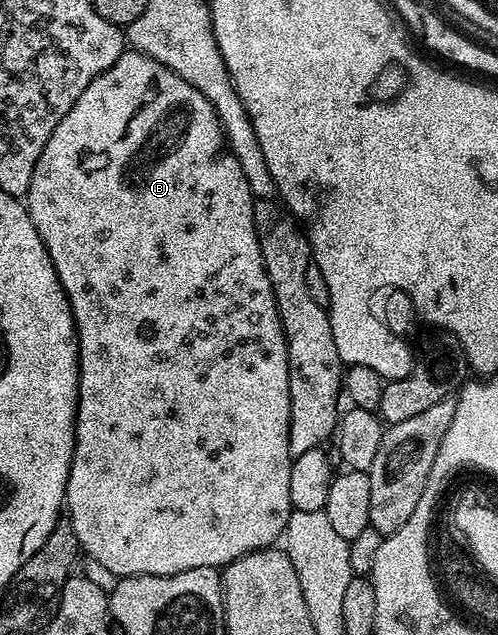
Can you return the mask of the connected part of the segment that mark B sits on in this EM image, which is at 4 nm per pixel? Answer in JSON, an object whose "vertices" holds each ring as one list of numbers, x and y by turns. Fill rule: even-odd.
{"vertices":[[127,49,125,54,112,64,112,68,105,70,100,76,96,76,80,92,76,104,68,108,68,112,56,124,56,132,48,136,48,144,44,144,44,152,40,152,40,160,36,160,36,168,32,172,32,184,30,191,24,195,24,205,30,214,32,224,36,232,40,232,40,240,44,240,44,248,48,248,48,256,56,268,56,276,64,288,64,292,70,301,74,327,78,333,78,415,74,421,74,451,72,452,72,464,70,475,66,485,65,513,68,515,70,526,76,532,76,540,79,547,98,566,103,566,108,573,118,578,131,578,137,574,151,574,152,576,169,576,188,572,192,568,224,568,228,563,234,562,240,556,250,554,253,550,265,550,273,547,274,542,283,537,286,525,292,513,290,497,288,496,288,480,290,479,290,377,288,376,288,348,286,337,282,331,282,321,276,308,276,296,272,292,272,284,268,280,268,272,264,268,264,256,260,252,260,244,254,227,254,204,255,196,248,188,248,180,244,176,244,168,236,160,236,156,226,145,226,137,222,134,222,125,212,108,212,104,188,80,176,76,164,64,160,64,147,54,141,54,139,50]]}

